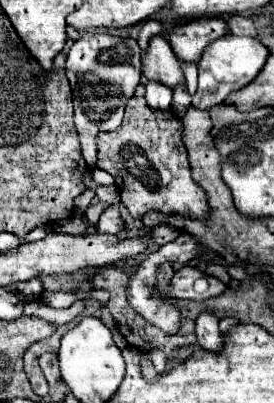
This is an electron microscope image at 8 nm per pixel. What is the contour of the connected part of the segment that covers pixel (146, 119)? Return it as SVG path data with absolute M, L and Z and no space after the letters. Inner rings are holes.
M131 97L127 101L125 119L117 131L97 135L97 167L115 177L121 203L135 219L141 219L149 209L193 219L209 217L207 195L191 179L179 119L173 111L151 109L145 97Z

